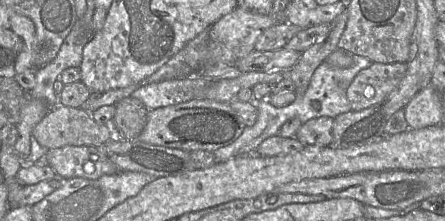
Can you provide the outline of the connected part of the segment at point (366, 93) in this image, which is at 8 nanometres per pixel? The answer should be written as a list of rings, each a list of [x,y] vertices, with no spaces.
[[[372,62],[347,88],[351,110],[359,111],[381,103],[404,78],[406,63]]]

